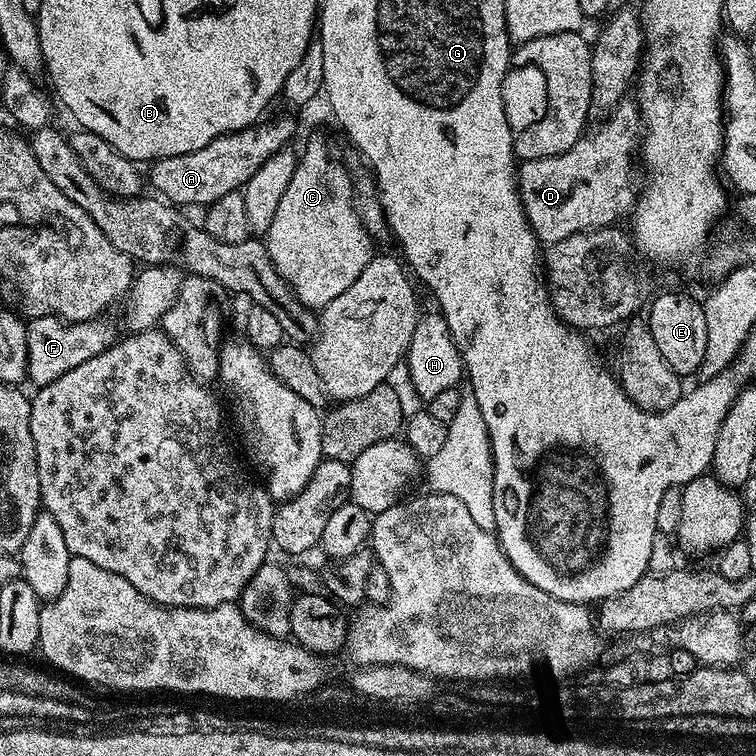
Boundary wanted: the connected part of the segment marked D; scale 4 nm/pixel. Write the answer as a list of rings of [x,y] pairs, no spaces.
[[[625,98],[601,120],[596,129],[585,131],[566,154],[519,161],[520,201],[541,245],[557,244],[570,234],[590,228],[615,225],[636,206],[638,184],[632,181],[632,155],[637,155],[642,143],[639,107],[635,99]]]

